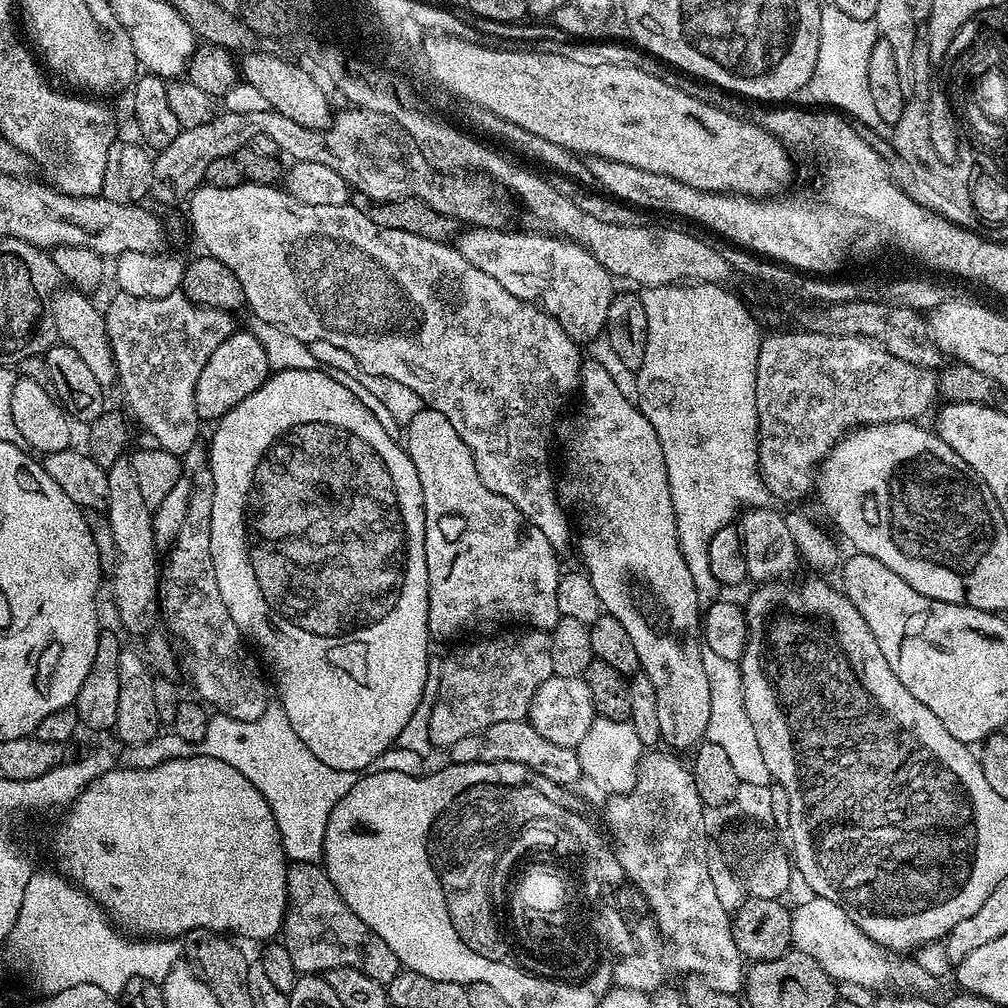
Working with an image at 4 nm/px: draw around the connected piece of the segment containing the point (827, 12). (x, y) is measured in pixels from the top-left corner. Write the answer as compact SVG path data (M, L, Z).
M825 3L820 9L818 22L818 62L814 62L814 74L810 78L806 92L812 95L813 105L827 106L851 118L857 125L873 128L875 132L887 133L890 126L882 122L878 109L870 95L868 84L868 63L870 50L878 38L876 25L872 20L850 18L838 6Z

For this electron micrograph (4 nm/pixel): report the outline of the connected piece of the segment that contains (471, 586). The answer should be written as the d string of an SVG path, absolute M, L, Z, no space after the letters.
M424 406L406 425L406 451L418 470L418 482L424 495L424 549L428 575L428 635L450 642L463 632L476 632L491 624L527 626L532 630L551 630L561 614L558 610L558 582L562 567L556 561L557 549L550 546L546 534L538 530L502 494L494 494L478 478L478 466L462 442L458 430L450 426L446 414Z

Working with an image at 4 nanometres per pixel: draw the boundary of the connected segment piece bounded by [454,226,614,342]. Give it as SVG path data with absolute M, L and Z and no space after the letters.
M468 226L455 237L454 247L470 266L478 266L482 274L495 278L502 290L510 290L514 298L549 312L572 340L591 342L599 337L614 295L613 275L587 249L569 239L556 234L535 236L532 232L508 231Z

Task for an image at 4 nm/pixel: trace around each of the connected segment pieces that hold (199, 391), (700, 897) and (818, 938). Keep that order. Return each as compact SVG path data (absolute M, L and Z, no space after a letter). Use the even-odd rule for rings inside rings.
M237 330L232 333L214 354L210 354L206 366L202 366L202 374L198 374L198 382L194 390L194 406L196 414L201 421L219 422L223 416L238 402L250 398L254 390L261 388L267 382L270 375L270 369L266 362L266 350L262 350L258 338L247 330Z
M660 748L649 749L641 756L639 766L636 768L636 782L624 795L609 795L605 800L604 820L607 833L610 835L615 853L620 866L622 866L627 881L644 894L647 900L649 913L653 916L656 926L660 931L661 937L667 942L668 948L672 950L672 958L670 954L671 965L680 970L682 974L699 975L704 977L707 983L714 990L721 990L723 993L738 994L743 989L743 981L746 975L746 966L741 952L736 948L734 943L731 913L725 910L722 902L719 901L718 894L715 893L714 881L711 879L710 870L713 868L713 861L710 861L710 840L708 838L708 828L706 826L706 809L698 795L698 788L694 783L691 769L684 765L676 758L673 753Z
M813 895L812 899L797 903L792 913L792 948L810 954L826 974L837 982L858 982L877 994L892 993L906 996L931 997L938 984L937 977L926 974L915 959L904 954L890 954L887 948L876 944L830 898ZM908 959L908 960L907 960Z

